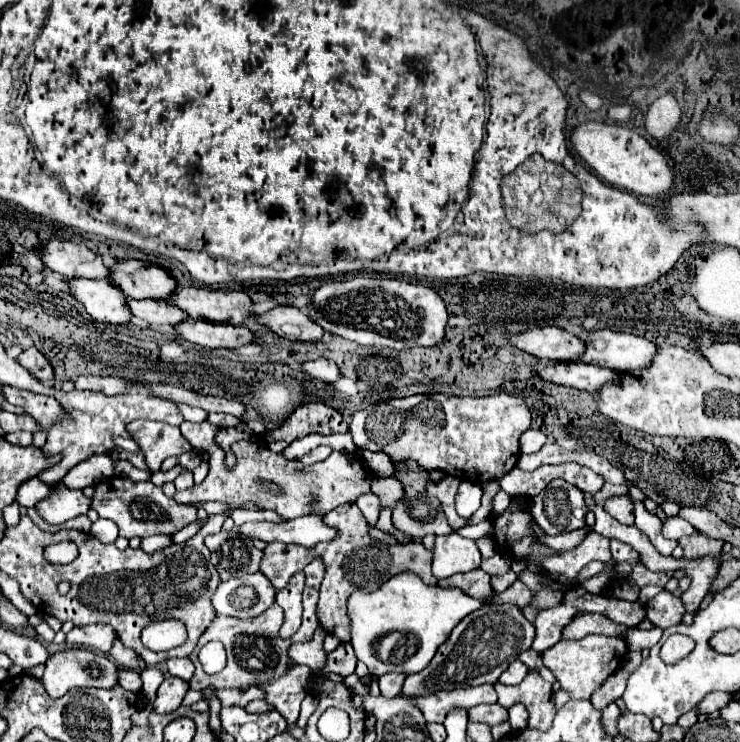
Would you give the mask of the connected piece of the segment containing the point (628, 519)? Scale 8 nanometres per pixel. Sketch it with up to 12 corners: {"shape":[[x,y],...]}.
{"shape":[[625,495],[607,499],[605,509],[623,525],[633,525],[633,505]]}

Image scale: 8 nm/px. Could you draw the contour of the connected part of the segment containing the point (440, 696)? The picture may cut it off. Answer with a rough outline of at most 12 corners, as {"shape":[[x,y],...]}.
{"shape":[[493,685],[437,691],[417,699],[429,723],[449,709],[493,703]]}

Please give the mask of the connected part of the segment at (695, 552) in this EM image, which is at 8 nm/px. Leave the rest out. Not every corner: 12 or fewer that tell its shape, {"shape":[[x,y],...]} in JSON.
{"shape":[[701,533],[681,537],[685,559],[719,555],[723,541]]}

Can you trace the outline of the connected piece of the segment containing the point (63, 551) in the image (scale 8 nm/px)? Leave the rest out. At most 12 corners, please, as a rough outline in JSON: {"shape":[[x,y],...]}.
{"shape":[[49,545],[51,563],[71,563],[77,557],[71,545]]}

